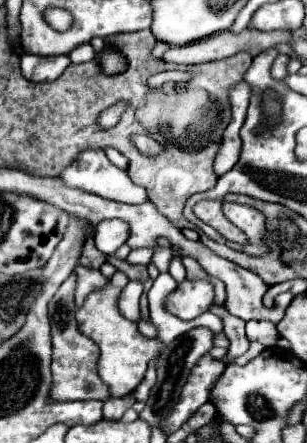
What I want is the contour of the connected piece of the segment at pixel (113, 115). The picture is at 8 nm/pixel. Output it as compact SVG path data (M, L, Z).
M119 104L119 106L111 108L111 110L107 110L105 114L101 114L101 118L99 118L101 128L111 128L111 126L115 126L115 122L119 120L119 114L121 114L121 112L123 112L123 106Z

